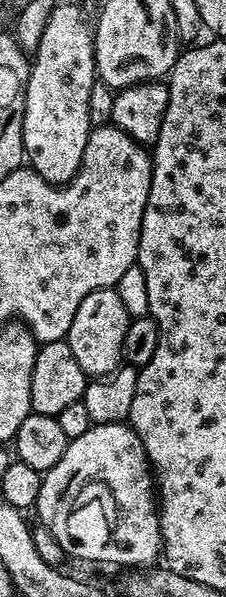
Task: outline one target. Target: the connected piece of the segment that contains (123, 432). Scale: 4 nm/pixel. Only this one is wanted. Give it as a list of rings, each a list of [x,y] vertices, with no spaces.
[[[130,423],[92,424],[89,430],[85,430],[85,434],[81,434],[81,438],[70,441],[69,451],[61,458],[61,462],[57,462],[57,466],[53,466],[45,473],[45,476],[45,504],[47,500],[45,523],[60,544],[61,550],[68,557],[76,556],[79,560],[92,560],[95,564],[120,564],[120,569],[123,570],[143,570],[154,565],[160,559],[163,539],[161,538],[161,526],[157,511],[157,484],[153,479],[153,469],[147,460],[145,446],[137,433],[131,429]]]

